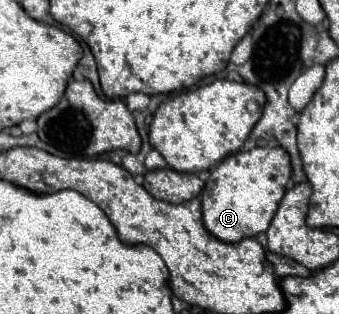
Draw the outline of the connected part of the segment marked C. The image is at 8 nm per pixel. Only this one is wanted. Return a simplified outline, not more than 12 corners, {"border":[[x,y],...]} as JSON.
{"border":[[283,147],[225,157],[203,223],[235,243],[267,231],[291,179]]}

